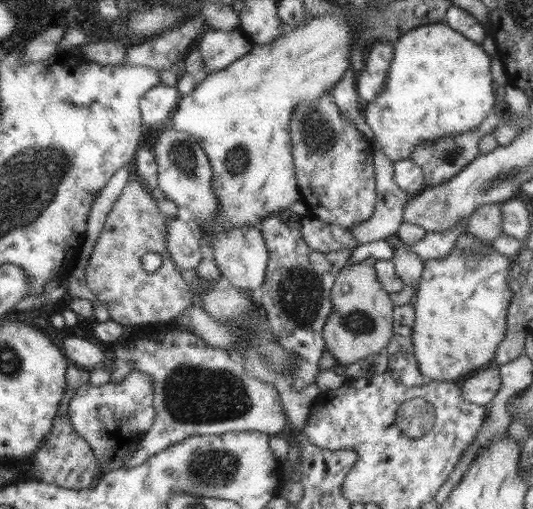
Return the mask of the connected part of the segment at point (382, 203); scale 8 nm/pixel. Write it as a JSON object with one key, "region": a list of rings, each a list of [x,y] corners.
{"region":[[[371,140],[370,144],[374,147],[373,151],[373,167],[376,177],[376,193],[377,200],[373,214],[369,220],[358,224],[357,227],[351,229],[351,236],[360,244],[373,243],[376,241],[386,240],[391,235],[397,234],[405,205],[413,198],[413,194],[409,194],[401,190],[394,179],[394,163],[387,159],[387,156],[378,149],[375,140]]]}

